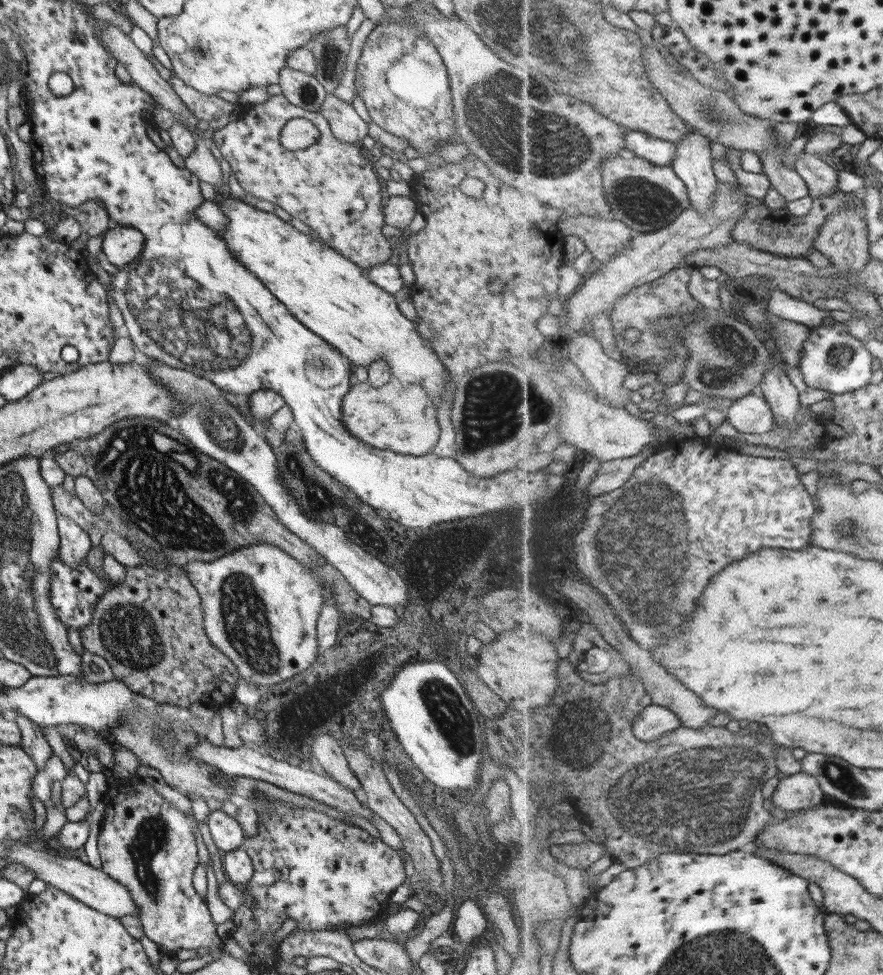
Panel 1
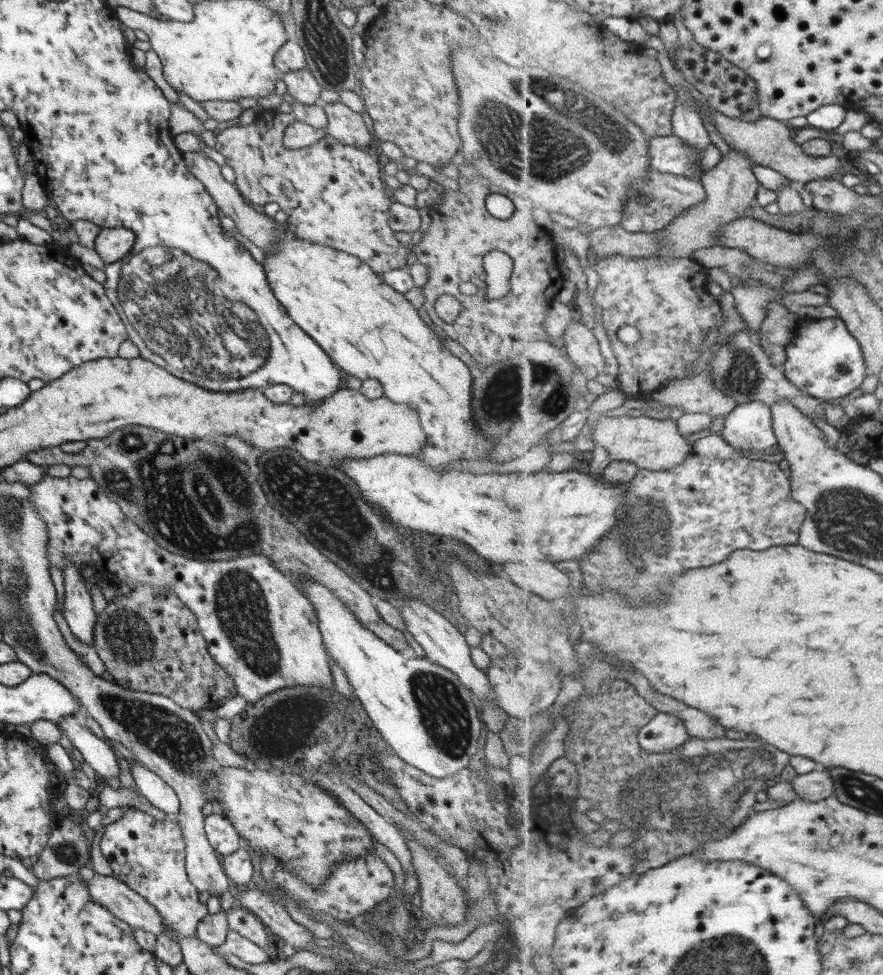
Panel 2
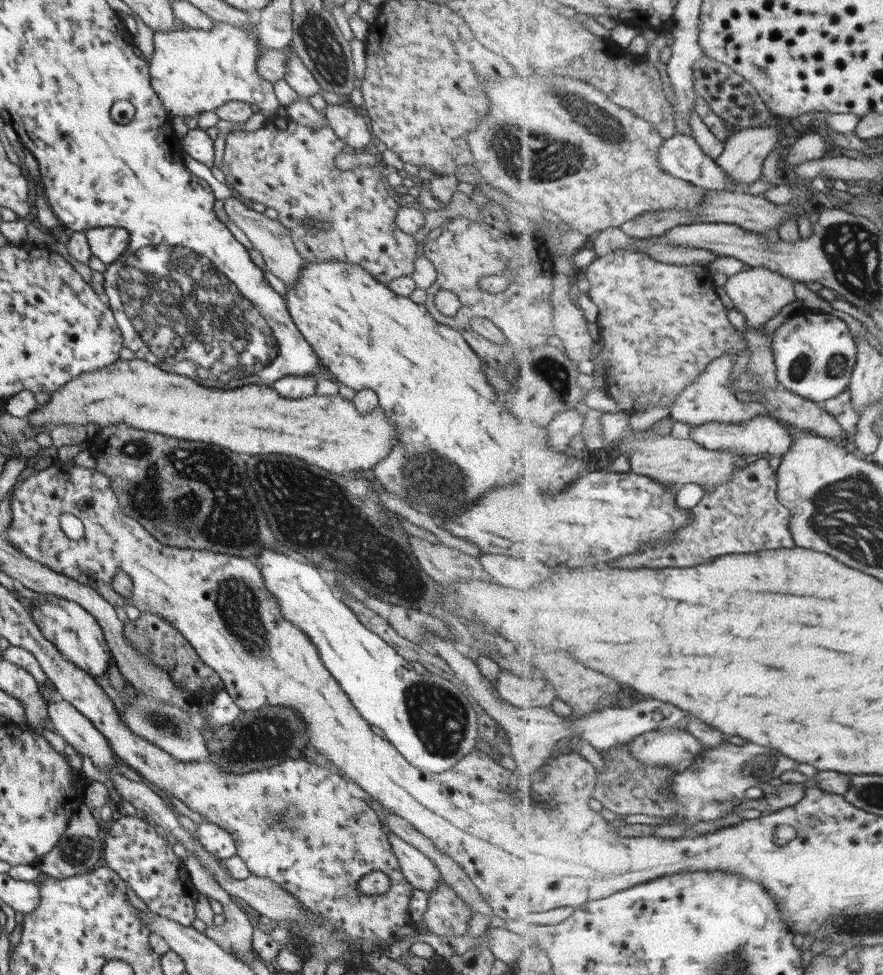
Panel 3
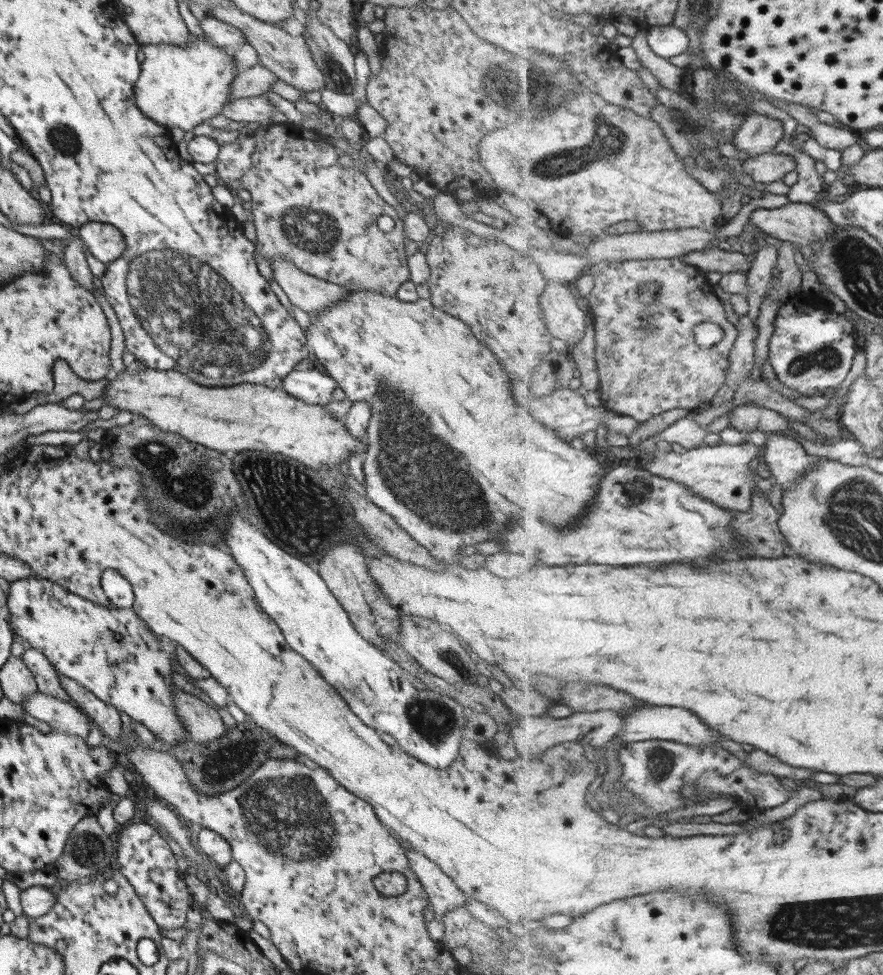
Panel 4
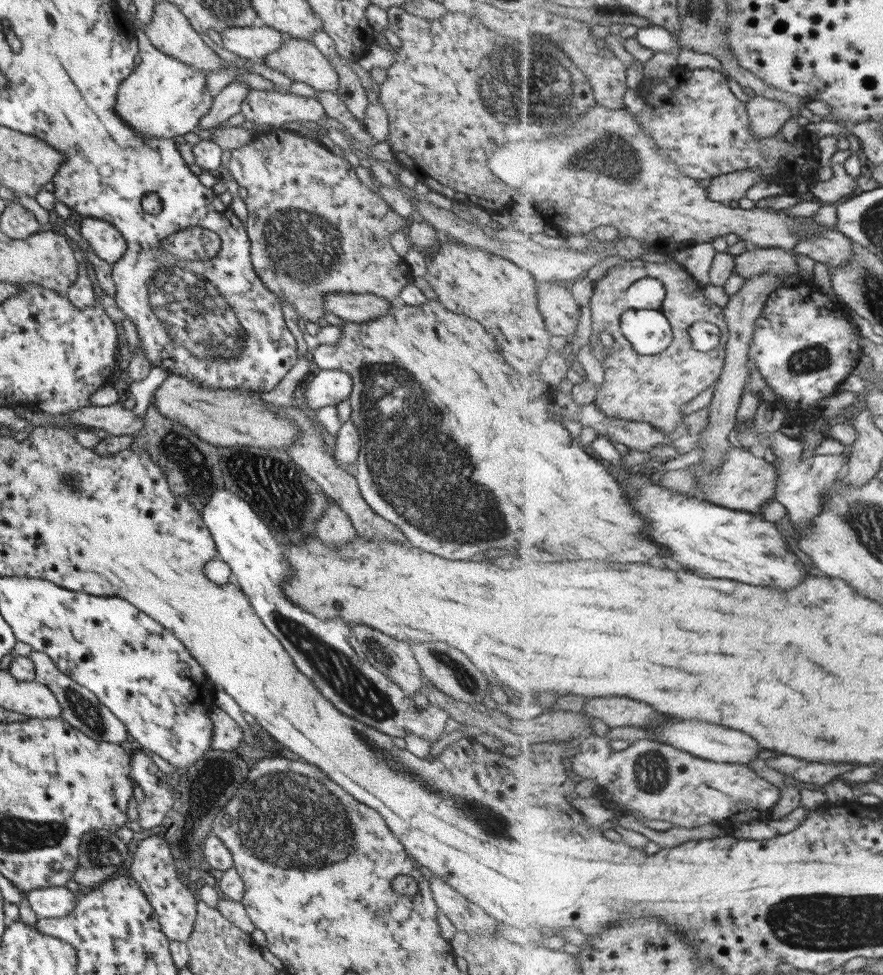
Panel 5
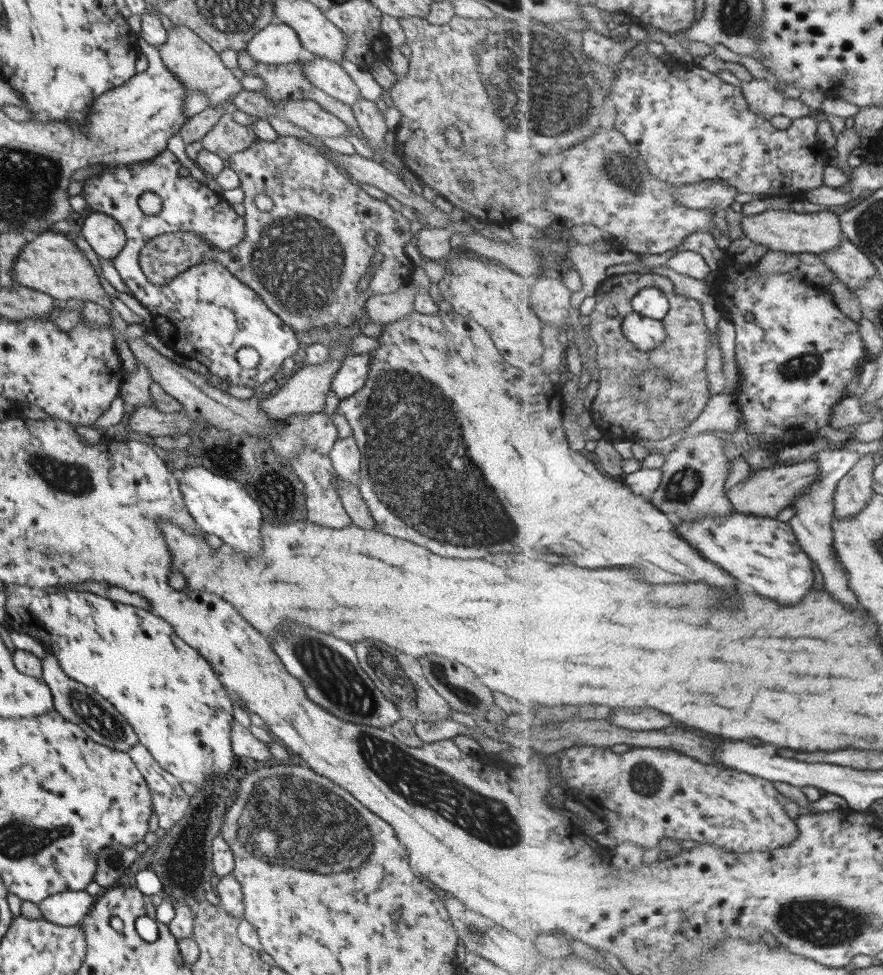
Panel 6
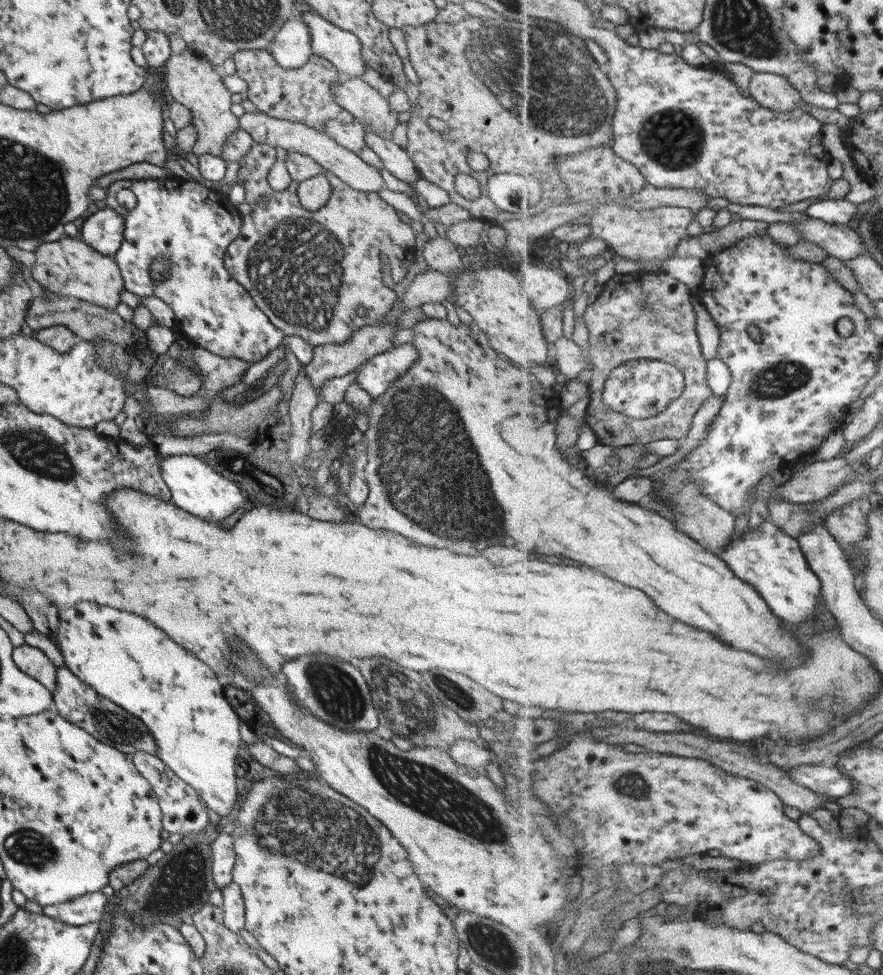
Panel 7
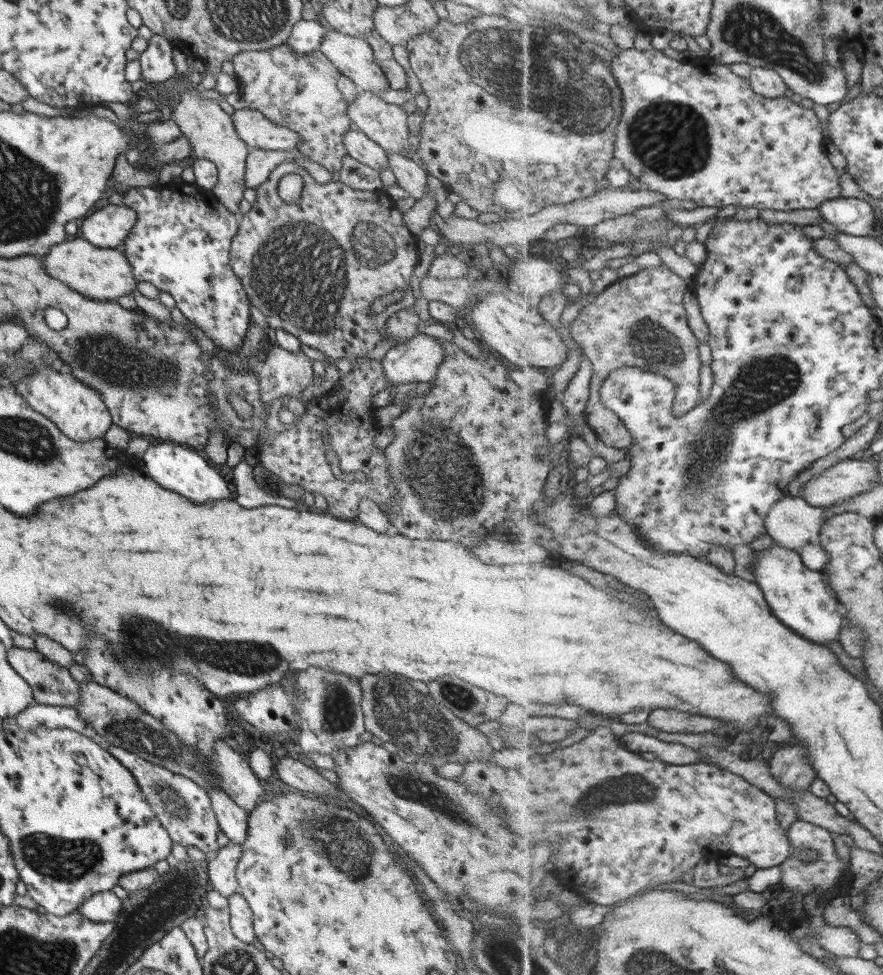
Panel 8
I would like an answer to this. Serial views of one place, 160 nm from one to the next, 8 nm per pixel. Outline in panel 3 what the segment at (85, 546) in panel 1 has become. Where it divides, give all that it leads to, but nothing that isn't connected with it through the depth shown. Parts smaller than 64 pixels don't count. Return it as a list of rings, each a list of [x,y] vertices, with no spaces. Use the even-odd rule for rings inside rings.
[[[49,593],[43,594],[43,600],[31,600],[30,605],[31,609],[27,613],[31,620],[37,625],[43,638],[59,651],[63,659],[73,663],[91,678],[106,678],[111,656],[107,652],[108,646],[102,636],[101,627],[93,616],[78,604]]]

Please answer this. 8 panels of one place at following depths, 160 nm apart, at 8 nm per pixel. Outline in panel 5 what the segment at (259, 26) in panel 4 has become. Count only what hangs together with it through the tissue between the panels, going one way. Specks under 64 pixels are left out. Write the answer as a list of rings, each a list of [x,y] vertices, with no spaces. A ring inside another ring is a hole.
[[[287,36],[275,52],[259,62],[276,70],[293,82],[303,82],[314,91],[335,92],[339,88],[336,70],[310,41]]]

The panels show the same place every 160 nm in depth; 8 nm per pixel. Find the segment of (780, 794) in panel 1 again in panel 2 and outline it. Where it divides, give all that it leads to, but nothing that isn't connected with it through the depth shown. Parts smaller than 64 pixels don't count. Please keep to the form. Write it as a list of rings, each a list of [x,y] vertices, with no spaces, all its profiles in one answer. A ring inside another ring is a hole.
[[[816,768],[808,774],[795,776],[791,780],[793,790],[798,793],[798,799],[820,801],[836,794],[833,776],[829,776],[829,770]]]

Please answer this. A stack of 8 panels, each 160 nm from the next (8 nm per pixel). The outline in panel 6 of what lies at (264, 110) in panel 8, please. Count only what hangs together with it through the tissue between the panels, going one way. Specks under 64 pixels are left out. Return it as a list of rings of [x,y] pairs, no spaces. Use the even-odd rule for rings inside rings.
[[[243,49],[236,51],[236,62],[245,76],[256,76],[262,80],[264,87],[260,92],[265,98],[268,98],[268,100],[272,100],[275,104],[287,102],[288,100],[312,100],[321,108],[324,108],[327,112],[330,112],[333,116],[341,120],[341,122],[344,122],[352,130],[354,136],[357,138],[362,137],[360,136],[360,130],[356,125],[352,108],[347,104],[343,104],[342,102],[327,96],[323,91],[319,90],[316,86],[313,86],[309,80],[307,80],[307,77],[302,71],[302,64],[298,61],[291,64],[265,64],[257,62],[253,57],[249,56],[249,53],[245,49]]]

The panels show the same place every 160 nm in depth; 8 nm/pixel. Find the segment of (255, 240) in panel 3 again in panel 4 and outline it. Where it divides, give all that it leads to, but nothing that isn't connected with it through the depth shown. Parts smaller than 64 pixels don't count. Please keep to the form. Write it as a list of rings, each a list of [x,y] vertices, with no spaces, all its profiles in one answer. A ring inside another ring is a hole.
[[[274,256],[269,266],[273,280],[287,295],[289,303],[308,314],[335,305],[347,295],[343,287],[301,272],[282,256]]]

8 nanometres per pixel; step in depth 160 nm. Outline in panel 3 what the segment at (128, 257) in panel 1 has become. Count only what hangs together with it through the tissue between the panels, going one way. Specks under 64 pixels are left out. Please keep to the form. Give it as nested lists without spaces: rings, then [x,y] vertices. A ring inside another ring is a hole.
[[[118,227],[91,228],[85,231],[85,238],[90,254],[105,265],[123,256],[130,239],[129,234]]]

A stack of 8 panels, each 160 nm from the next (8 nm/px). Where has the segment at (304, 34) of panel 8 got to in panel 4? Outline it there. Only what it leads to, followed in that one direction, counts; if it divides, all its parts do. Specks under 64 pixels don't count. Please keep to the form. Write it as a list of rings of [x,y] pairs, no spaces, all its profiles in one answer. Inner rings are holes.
[[[205,16],[199,22],[199,27],[203,38],[213,45],[222,46],[222,48],[232,51],[236,51],[241,46],[247,46],[246,36],[243,31],[230,24],[221,22],[213,16]]]

